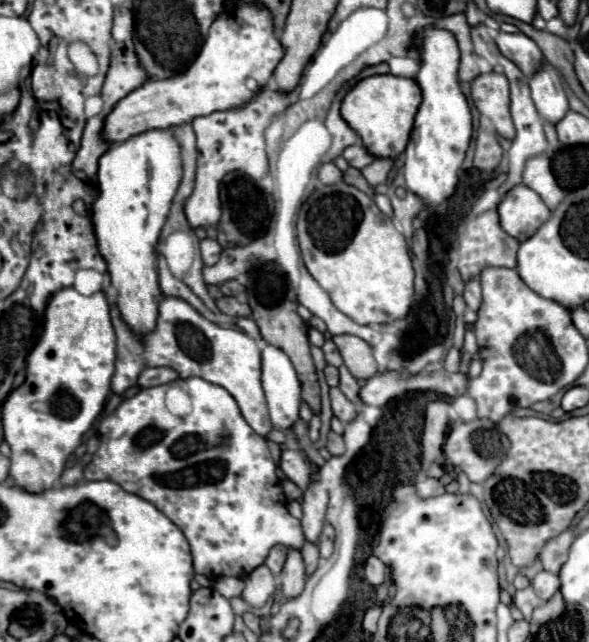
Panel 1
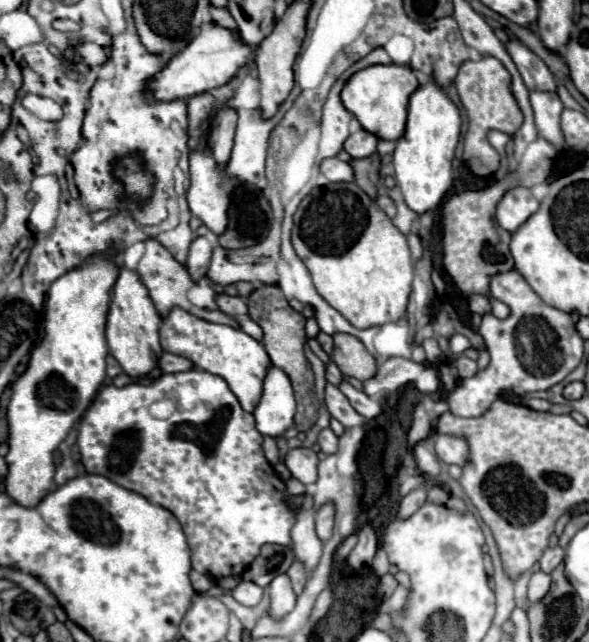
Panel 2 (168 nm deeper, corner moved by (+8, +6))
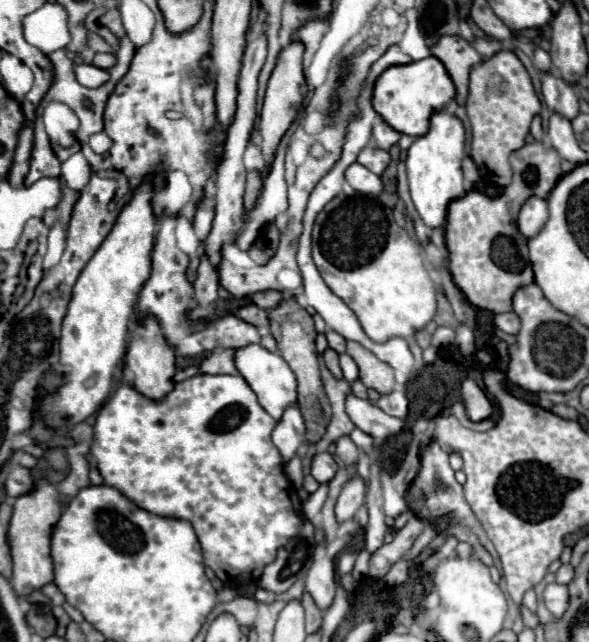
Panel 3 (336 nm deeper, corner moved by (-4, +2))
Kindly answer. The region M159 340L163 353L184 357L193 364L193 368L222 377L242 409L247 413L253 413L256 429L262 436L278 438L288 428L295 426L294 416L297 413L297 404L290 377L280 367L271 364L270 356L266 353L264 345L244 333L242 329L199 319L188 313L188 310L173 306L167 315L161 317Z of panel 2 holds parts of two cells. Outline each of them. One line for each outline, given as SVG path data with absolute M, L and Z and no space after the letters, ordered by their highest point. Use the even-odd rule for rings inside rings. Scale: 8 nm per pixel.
M173 306L167 315L161 317L159 340L163 353L184 357L193 364L193 368L222 377L244 411L253 413L256 410L264 376L271 365L270 356L260 341L240 328L199 319L179 306Z
M274 364L269 365L264 376L261 399L256 410L253 411L256 429L262 436L281 437L288 428L295 426L294 416L296 413L297 404L290 377L280 367L276 367Z

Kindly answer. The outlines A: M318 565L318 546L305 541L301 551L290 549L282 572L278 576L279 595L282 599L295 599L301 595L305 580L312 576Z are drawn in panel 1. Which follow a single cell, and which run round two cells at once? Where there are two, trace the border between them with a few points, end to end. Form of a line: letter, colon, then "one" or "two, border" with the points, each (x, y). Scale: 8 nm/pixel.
A: two, border (301, 551), (303, 565), (305, 579)

